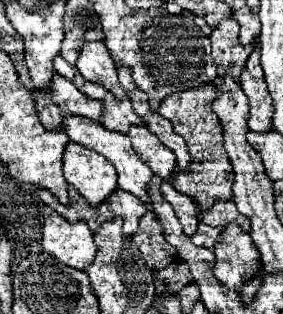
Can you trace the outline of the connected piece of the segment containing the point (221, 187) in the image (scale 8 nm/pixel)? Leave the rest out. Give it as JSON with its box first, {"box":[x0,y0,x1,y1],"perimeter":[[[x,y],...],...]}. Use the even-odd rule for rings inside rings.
{"box":[159,83,233,209],"perimeter":[[[203,83],[195,89],[187,89],[181,93],[173,93],[165,97],[159,105],[159,115],[167,117],[173,123],[173,129],[177,135],[181,135],[187,143],[187,149],[191,153],[191,165],[187,171],[173,171],[171,183],[177,191],[183,191],[201,209],[209,209],[215,199],[233,199],[233,167],[229,161],[227,151],[223,151],[223,127],[219,123],[219,117],[215,111],[211,111],[211,103],[217,99],[217,87],[215,83]]]}

